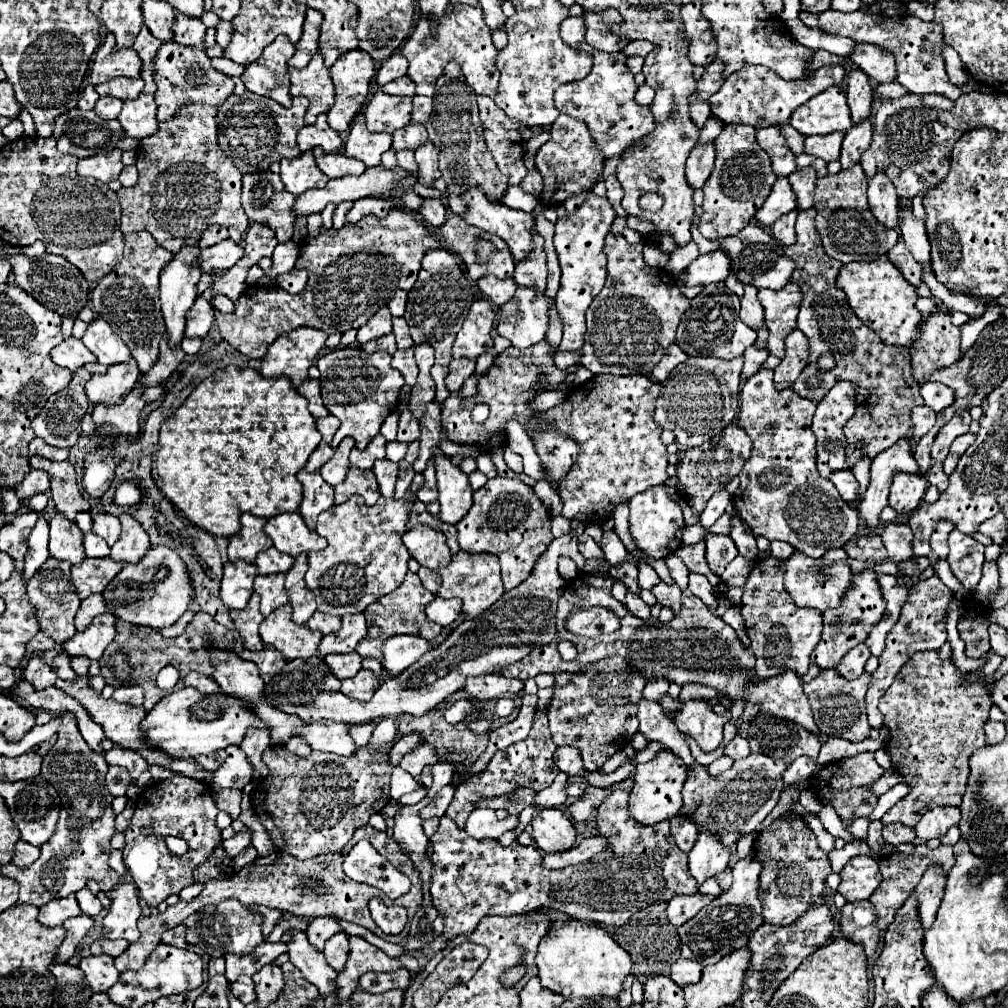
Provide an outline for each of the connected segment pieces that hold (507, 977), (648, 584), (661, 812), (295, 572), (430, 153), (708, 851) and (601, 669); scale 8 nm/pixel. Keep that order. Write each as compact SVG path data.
M516 965L505 971L500 978L502 985L506 987L514 986L524 976L524 971L526 971L524 965Z
M638 561L638 585L640 585L640 589L652 589L652 585L656 581L660 581L656 571L648 563Z
M660 751L652 761L636 765L634 789L628 799L628 811L640 825L654 825L678 815L682 807L682 785L686 781L686 765L672 751Z
M306 553L296 557L294 567L286 573L286 593L290 597L290 605L294 609L292 613L292 621L296 625L306 625L308 619L314 615L316 611L316 601L312 597L312 593L306 589L304 585L304 573L306 573Z
M426 141L416 149L416 163L418 163L418 183L424 187L432 187L436 179L442 177L438 169L438 149Z
M702 829L696 845L688 853L690 873L696 879L696 883L700 885L706 879L722 873L728 865L728 859L730 859L728 849L724 849L720 845L720 841L716 841L716 837L712 837L708 831Z
M606 657L584 673L556 673L556 693L546 709L552 741L556 745L576 747L586 771L598 771L608 757L632 741L638 731L636 703L642 699L646 681L632 673L620 657Z

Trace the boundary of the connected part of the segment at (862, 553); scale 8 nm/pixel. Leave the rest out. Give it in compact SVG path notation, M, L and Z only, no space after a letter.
M878 533L858 537L856 541L850 541L848 545L844 545L844 549L850 557L860 557L860 559L870 559L870 561L886 559L886 547Z

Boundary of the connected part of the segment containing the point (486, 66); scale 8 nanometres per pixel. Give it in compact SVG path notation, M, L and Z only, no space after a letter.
M456 5L446 11L446 17L440 19L438 29L432 33L426 19L420 19L412 35L402 47L402 55L408 59L408 77L416 83L418 95L434 95L436 79L442 75L446 63L450 59L456 59L462 67L462 73L466 77L466 83L480 95L494 97L498 93L498 79L500 73L494 67L496 59L496 47L492 43L492 35L488 25L484 25L484 15L480 13L480 7L468 7L468 5Z

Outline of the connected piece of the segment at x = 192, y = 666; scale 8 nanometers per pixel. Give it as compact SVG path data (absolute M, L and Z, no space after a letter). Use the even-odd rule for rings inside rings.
M117 618L116 621L117 636L114 638L113 642L107 646L99 660L101 666L100 674L106 679L107 684L112 685L115 688L121 686L123 684L122 681L118 681L118 679L112 675L108 661L110 659L110 655L120 649L127 655L130 655L130 659L132 659L132 667L136 667L134 683L136 683L136 685L140 685L140 687L144 689L144 709L148 709L148 711L150 711L150 709L152 709L152 707L154 707L154 705L162 699L162 695L166 695L166 693L162 693L162 691L154 685L154 677L156 677L156 673L158 673L162 667L166 667L166 665L174 665L174 667L180 671L180 679L184 679L184 677L188 675L188 671L200 671L200 673L204 673L204 675L210 675L210 677L212 677L210 651L206 649L206 643L204 643L204 641L202 641L202 643L198 643L198 641L194 641L194 639L190 641L188 637L166 639L166 637L162 637L162 635L160 635L160 631L150 629L150 627L138 627L138 635L135 634L133 627L130 627L130 629L128 628L128 631L124 630L123 632L124 625L132 625L122 621L120 618Z

